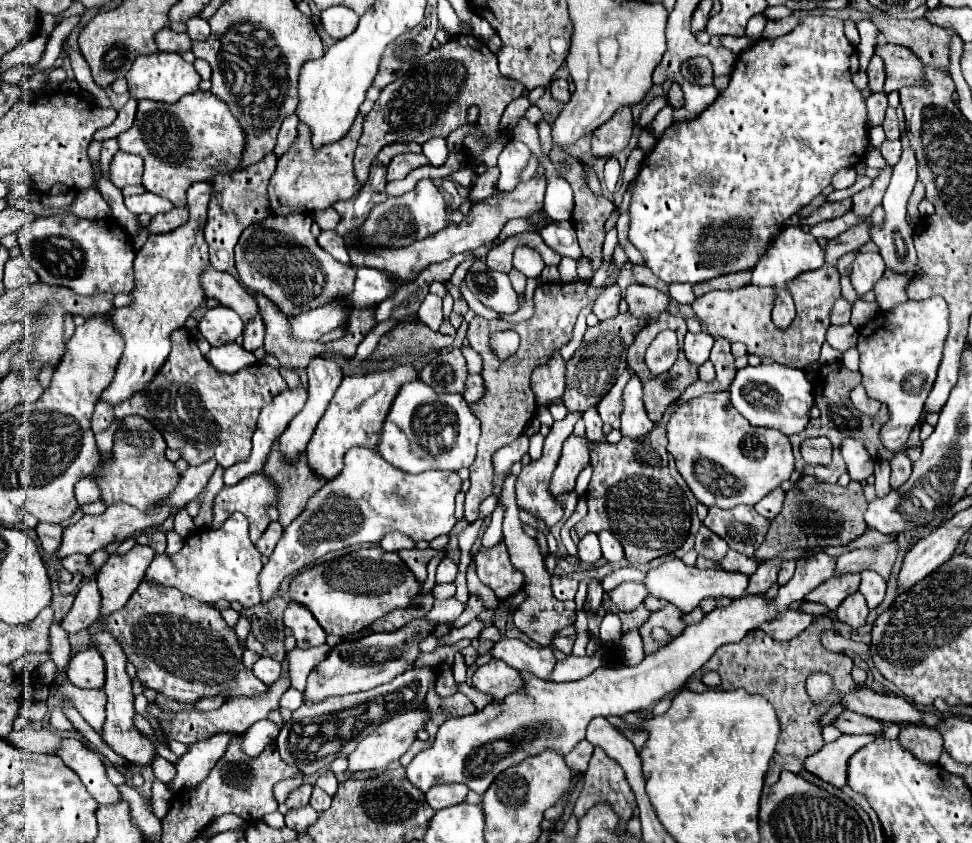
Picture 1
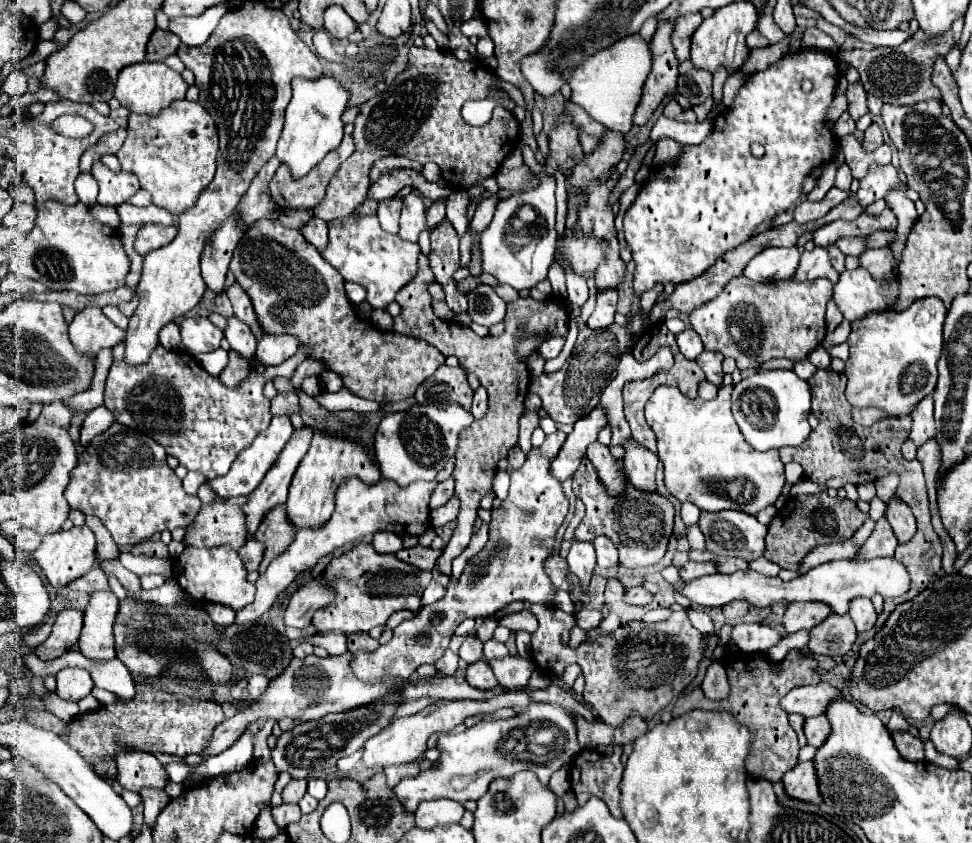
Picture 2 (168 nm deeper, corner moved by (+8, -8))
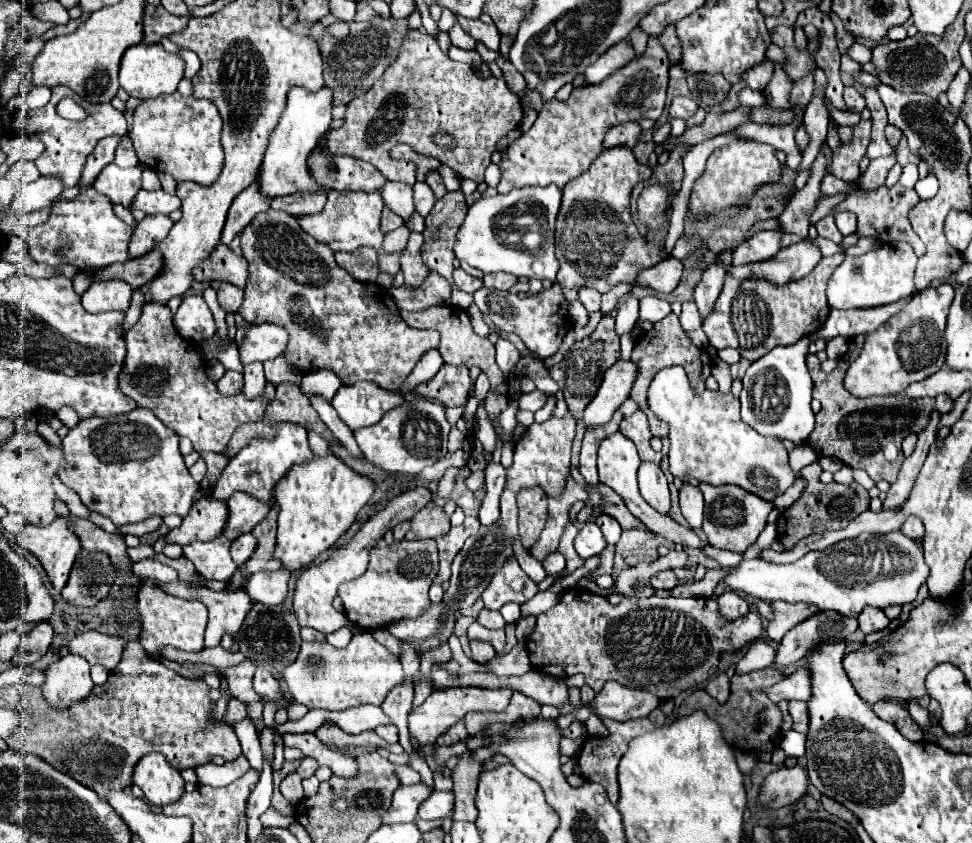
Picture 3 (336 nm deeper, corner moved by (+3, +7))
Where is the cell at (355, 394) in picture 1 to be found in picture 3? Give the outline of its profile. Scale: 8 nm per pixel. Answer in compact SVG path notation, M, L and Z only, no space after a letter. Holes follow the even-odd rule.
M328 451L328 455L324 455L324 457L314 455L314 459L306 461L304 465L294 465L286 473L286 477L282 477L276 483L276 503L280 505L280 513L278 513L278 543L276 543L274 555L284 563L284 567L288 571L306 567L322 551L336 545L340 535L344 531L348 531L348 527L354 523L358 511L366 505L366 501L372 497L372 493L374 493L374 481L370 477L360 475L354 469L350 469L332 451Z

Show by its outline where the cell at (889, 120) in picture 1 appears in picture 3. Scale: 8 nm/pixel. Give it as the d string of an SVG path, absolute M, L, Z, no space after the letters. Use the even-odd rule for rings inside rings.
M860 121L856 127L854 127L854 139L850 145L842 145L838 151L834 151L834 157L832 157L832 165L828 171L832 171L838 179L844 179L844 181L852 181L852 179L858 179L860 177L860 161L864 159L866 155L866 147L870 143L870 127L872 127L872 121Z

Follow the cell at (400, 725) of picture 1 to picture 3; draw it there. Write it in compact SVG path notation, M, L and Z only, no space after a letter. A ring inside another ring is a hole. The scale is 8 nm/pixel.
M452 687L432 691L432 695L422 705L418 705L416 709L412 709L408 713L408 729L410 729L410 735L416 739L416 743L420 747L434 745L436 739L444 731L448 731L454 723L458 723L470 711L488 712L488 709L490 709L492 712L500 712L504 710L508 706L512 694L512 690L508 688L495 690L481 687Z

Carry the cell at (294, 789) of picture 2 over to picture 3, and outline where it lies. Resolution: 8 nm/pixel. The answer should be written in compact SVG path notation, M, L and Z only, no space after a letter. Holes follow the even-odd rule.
M304 757L302 759L302 763L300 763L300 767L294 771L294 773L298 773L302 779L308 779L308 777L312 777L314 775L314 771L318 769L318 763L316 763L316 759L312 759L312 757Z

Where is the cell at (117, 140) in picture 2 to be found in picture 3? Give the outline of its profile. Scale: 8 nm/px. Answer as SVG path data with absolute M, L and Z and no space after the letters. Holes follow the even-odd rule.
M104 137L104 141L98 141L96 149L92 151L92 155L88 155L88 161L84 165L82 181L80 181L82 187L90 185L98 177L100 169L104 165L108 165L110 161L114 161L114 151L120 145L120 141L122 141L122 137Z

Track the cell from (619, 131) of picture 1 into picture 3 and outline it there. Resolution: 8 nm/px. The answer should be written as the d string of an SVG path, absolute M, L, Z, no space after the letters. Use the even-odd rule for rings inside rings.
M604 149L590 169L562 189L562 207L556 223L556 257L560 261L558 281L564 287L594 287L606 293L616 283L632 283L636 275L656 265L666 253L646 245L630 217L632 187L650 177L652 169L640 165L632 149Z

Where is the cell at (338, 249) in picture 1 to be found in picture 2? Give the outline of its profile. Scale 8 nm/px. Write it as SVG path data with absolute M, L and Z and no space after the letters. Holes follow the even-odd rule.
M313 216L305 226L299 228L299 232L305 236L305 240L309 244L313 244L317 250L323 250L327 244L327 222L319 220L317 216Z

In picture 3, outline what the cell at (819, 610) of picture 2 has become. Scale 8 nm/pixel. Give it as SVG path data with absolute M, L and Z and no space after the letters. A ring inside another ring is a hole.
M774 601L774 621L768 623L766 633L772 641L780 643L780 639L792 629L796 627L800 621L806 621L808 617L812 617L818 609L814 605L808 603L786 603L786 601Z

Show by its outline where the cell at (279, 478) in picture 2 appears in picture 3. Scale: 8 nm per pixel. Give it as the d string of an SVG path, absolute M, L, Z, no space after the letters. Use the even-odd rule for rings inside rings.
M236 491L228 499L230 517L228 517L224 535L228 539L236 539L244 533L250 533L268 515L268 511L274 507L274 503L276 503L276 499L256 501L256 497L248 497L248 493Z

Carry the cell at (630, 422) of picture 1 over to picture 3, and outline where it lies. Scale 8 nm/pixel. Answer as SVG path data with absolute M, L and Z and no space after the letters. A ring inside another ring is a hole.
M642 461L638 469L638 485L640 485L640 495L648 505L652 505L660 513L668 513L670 493L660 465L652 465L652 461Z

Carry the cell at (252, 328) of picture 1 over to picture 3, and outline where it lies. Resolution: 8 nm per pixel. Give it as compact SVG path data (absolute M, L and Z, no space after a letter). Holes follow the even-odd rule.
M226 371L226 373L222 375L222 379L218 381L218 389L220 389L220 393L224 393L224 395L234 395L234 393L238 393L238 391L242 389L242 385L244 385L244 377L242 377L242 373L238 373L238 371Z

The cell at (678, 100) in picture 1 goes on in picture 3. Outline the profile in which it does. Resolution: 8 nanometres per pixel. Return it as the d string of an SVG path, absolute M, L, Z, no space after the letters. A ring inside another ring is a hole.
M674 97L668 113L670 113L672 117L690 119L690 117L696 113L696 109L698 109L698 105L696 105L692 99L688 99L688 97Z

